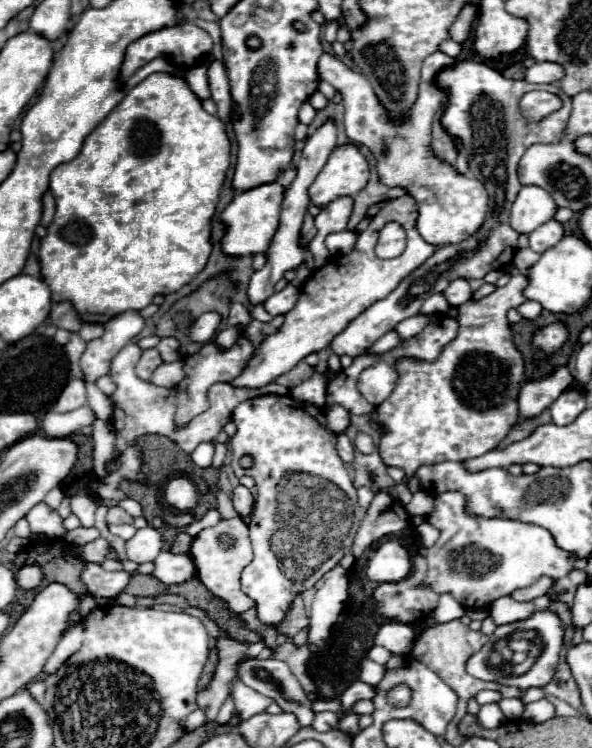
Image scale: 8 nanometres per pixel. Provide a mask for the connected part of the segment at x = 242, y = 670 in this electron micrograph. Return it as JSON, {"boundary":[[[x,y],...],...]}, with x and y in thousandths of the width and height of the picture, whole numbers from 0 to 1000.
{"boundary":[[[417,880],[417,882],[404,882],[404,885],[397,888],[397,898],[400,898],[400,906],[404,906],[410,914],[417,914],[417,917],[431,920],[434,925],[441,925],[441,928],[461,933],[461,939],[468,939],[468,941],[475,944],[475,949],[495,952],[495,955],[502,957],[502,963],[505,963],[508,971],[527,969],[532,955],[525,952],[525,936],[515,930],[508,914],[498,909],[498,904],[492,901],[492,896],[488,896],[488,890],[485,890],[481,885],[465,882],[465,880],[454,880],[454,882]]]}

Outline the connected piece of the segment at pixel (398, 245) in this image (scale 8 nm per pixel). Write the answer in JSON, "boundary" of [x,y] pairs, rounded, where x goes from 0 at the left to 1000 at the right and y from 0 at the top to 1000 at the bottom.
{"boundary":[[[654,297],[640,310],[633,340],[640,345],[667,345],[684,334],[684,307],[674,297]]]}

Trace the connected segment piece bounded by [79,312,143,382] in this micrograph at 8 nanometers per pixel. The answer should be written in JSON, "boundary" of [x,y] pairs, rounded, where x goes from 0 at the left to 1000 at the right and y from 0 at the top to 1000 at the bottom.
{"boundary":[[[208,417],[177,433],[177,447],[154,455],[133,481],[140,505],[147,511],[164,511],[164,505],[184,500],[191,476],[218,460],[242,439],[242,425],[231,417]]]}

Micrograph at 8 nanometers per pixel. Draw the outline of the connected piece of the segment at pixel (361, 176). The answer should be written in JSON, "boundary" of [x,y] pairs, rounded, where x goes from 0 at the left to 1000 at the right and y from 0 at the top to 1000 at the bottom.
{"boundary":[[[603,193],[569,195],[522,251],[529,273],[549,275],[569,262],[600,262],[623,241],[623,217]]]}

